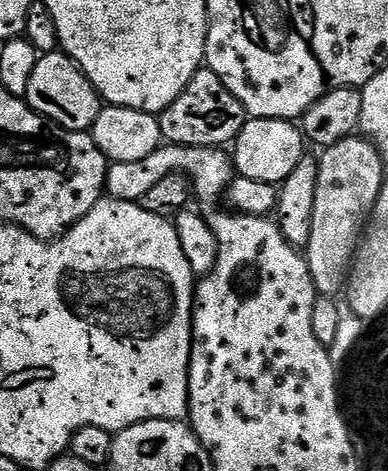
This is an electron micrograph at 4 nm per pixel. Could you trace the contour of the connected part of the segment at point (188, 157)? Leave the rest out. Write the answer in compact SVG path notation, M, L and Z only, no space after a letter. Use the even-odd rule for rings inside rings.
M161 145L141 161L111 163L107 169L106 194L112 199L138 201L166 175L186 175L191 180L194 198L203 203L215 203L224 198L233 178L233 159L226 150L217 147L177 147Z

